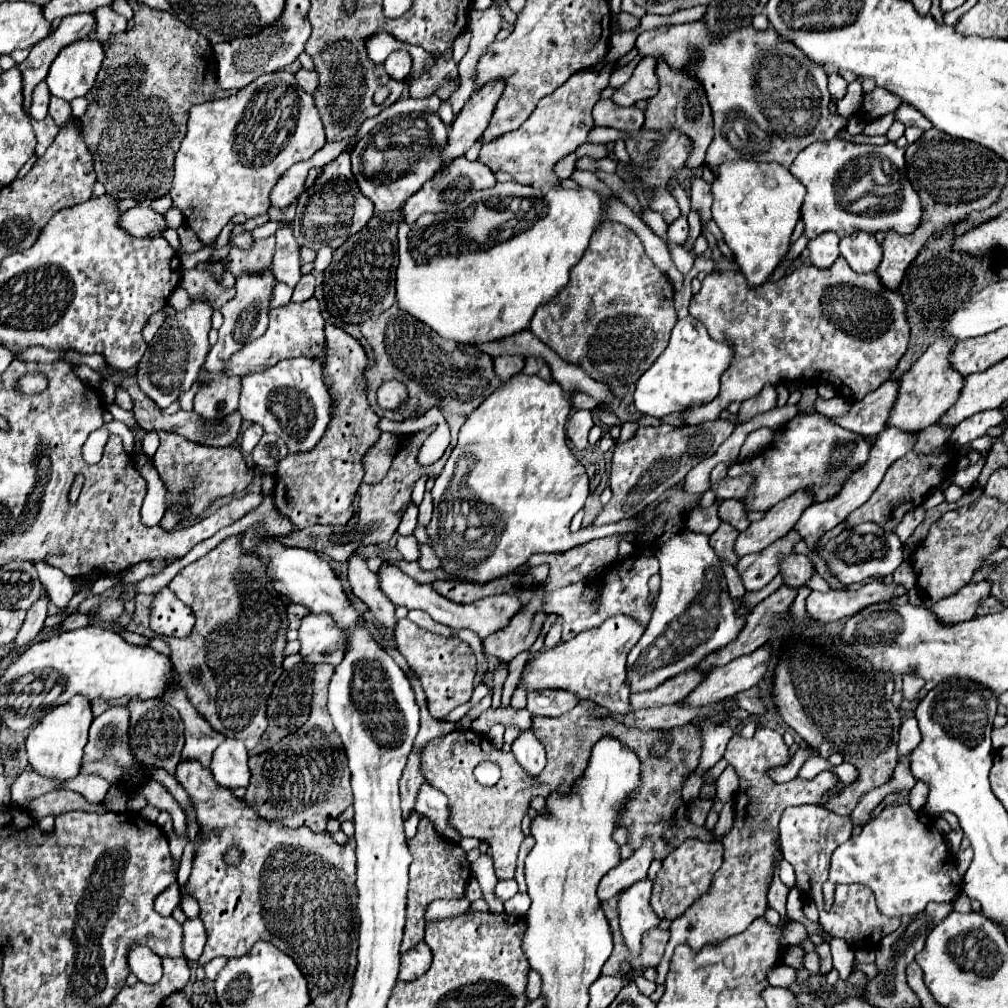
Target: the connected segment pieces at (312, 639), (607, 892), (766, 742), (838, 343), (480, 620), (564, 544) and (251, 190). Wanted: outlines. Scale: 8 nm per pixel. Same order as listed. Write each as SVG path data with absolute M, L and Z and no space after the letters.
M327 613L307 615L299 627L301 655L305 663L329 663L339 665L343 661L343 653L347 651L347 639L343 637L343 629L327 617Z
M647 839L643 843L643 849L639 849L635 855L631 855L629 859L621 861L617 867L613 867L599 883L597 895L601 901L611 899L615 893L627 889L627 885L645 879L647 877L647 869L651 865L651 841Z
M757 727L751 739L745 739L739 733L731 737L725 749L725 759L737 771L741 785L735 799L735 823L723 839L725 861L715 873L709 891L699 901L695 901L695 905L691 905L691 909L687 909L683 917L677 917L671 923L671 939L667 943L663 961L659 961L657 965L657 985L665 983L669 961L677 945L689 945L691 951L699 951L705 945L719 945L721 941L745 931L751 921L763 917L767 907L767 889L773 877L773 861L781 859L777 851L777 835L783 809L789 805L805 803L819 805L823 797L837 785L837 777L829 771L819 773L811 781L793 779L781 785L773 783L765 775L765 771L771 767L785 765L787 757L787 745L783 743L783 737L769 727Z
M839 257L829 269L803 265L779 281L755 289L747 287L745 277L737 271L711 273L703 279L701 291L691 299L689 315L701 321L713 339L723 341L729 337L735 345L735 357L721 377L719 395L707 405L687 409L683 413L683 425L699 425L719 419L721 411L727 409L729 403L747 401L765 385L779 385L785 381L825 381L849 401L859 401L891 377L899 359L907 351L909 325L901 293L885 289L875 273L855 273L843 257Z
M383 561L381 567L377 569L377 579L379 579L379 587L381 591L391 599L393 605L405 605L407 609L421 609L425 613L429 613L435 621L453 627L453 629L471 629L473 633L477 633L481 637L481 641L485 641L485 637L489 637L491 633L503 629L509 625L511 617L515 617L515 613L519 611L521 603L517 597L509 597L509 595L495 595L489 599L479 599L473 603L455 603L449 601L447 597L439 595L431 585L421 585L415 579L411 579L409 575L405 575L399 567Z
M519 373L495 389L495 393L467 415L467 421L459 431L459 441L431 489L435 511L427 527L427 535L433 541L435 553L441 555L443 571L465 577L467 581L485 583L501 575L509 575L527 563L533 553L567 551L593 539L637 533L657 519L657 513L653 513L645 521L633 517L603 527L587 527L574 533L569 531L571 519L589 495L585 467L575 459L565 437L565 423L573 395L575 391L561 389L557 381Z
M275 71L269 75L257 77L253 83L243 87L237 95L217 101L207 101L195 105L189 113L187 137L183 139L175 155L175 175L169 189L171 207L181 211L187 225L203 237L203 243L211 243L221 229L229 223L233 215L263 215L271 207L269 191L275 181L295 163L307 161L325 145L325 131L315 107L315 101L309 93L301 97L303 89L295 85L295 77L289 71Z

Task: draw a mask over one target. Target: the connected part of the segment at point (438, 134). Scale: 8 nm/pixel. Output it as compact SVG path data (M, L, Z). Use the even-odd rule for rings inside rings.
M413 111L403 113L379 123L371 133L363 135L355 149L351 151L351 173L365 197L369 197L375 205L375 211L389 213L399 209L413 193L417 193L423 183L427 183L441 169L441 151L447 145L447 127L439 119L437 113ZM377 149L383 157L381 163L373 163L371 159L365 163L367 151Z

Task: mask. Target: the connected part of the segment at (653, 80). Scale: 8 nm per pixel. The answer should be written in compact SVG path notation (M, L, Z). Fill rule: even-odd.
M643 57L639 61L639 65L635 67L631 79L621 89L615 91L613 103L633 105L641 99L651 99L659 89L659 81L657 81L657 75L655 75L655 65L657 65L655 57Z

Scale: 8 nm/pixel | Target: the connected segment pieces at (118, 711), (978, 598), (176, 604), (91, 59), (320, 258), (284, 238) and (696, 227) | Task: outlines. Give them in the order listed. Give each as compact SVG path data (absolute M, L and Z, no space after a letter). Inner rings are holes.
M109 707L105 713L93 719L91 729L89 729L89 741L85 745L85 757L83 757L83 775L95 773L107 779L109 783L119 781L123 773L135 769L135 759L131 751L127 749L127 729L129 729L129 711L127 707Z
M981 581L975 585L965 585L947 599L941 599L931 605L931 611L939 615L943 625L955 625L959 621L969 621L977 611L979 603L989 597L989 583Z
M161 589L151 603L151 629L157 637L187 637L195 625L195 615L171 589Z
M81 39L65 47L53 61L45 79L51 95L63 101L85 97L95 83L103 57L105 55L99 41Z
M319 249L317 257L313 261L313 269L315 271L325 271L325 267L331 263L331 255L333 255L331 249Z
M279 229L275 233L277 237L277 247L275 247L275 257L273 257L273 273L277 281L283 281L285 285L295 287L301 273L301 261L299 261L299 245L291 233L291 229Z
M691 211L687 217L689 217L689 229L691 229L691 235L689 237L691 237L691 241L687 245L683 245L683 247L685 249L691 249L693 243L695 243L695 239L701 235L701 215L697 211Z

